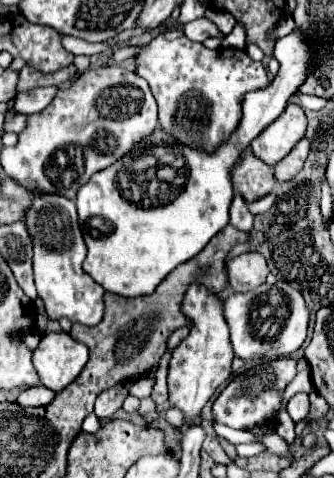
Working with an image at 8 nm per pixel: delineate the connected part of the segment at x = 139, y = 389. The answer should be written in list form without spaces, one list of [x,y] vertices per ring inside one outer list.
[[[141,377],[136,384],[132,384],[129,394],[139,399],[149,397],[151,395],[152,386],[154,386],[154,383],[154,377]]]

